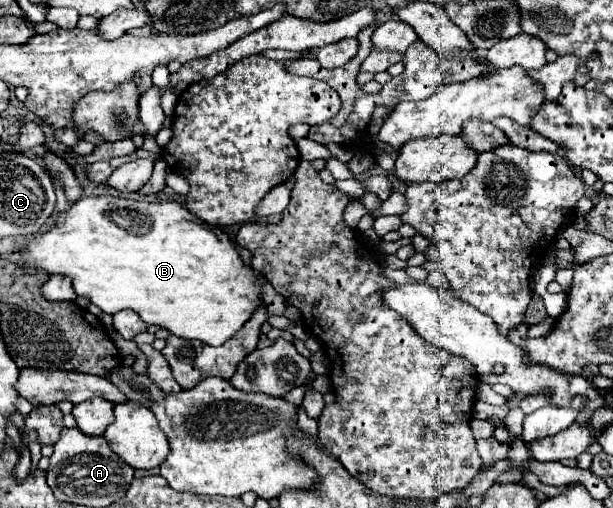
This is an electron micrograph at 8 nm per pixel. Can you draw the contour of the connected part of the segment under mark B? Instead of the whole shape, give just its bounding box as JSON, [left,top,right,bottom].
[19,195,263,347]

